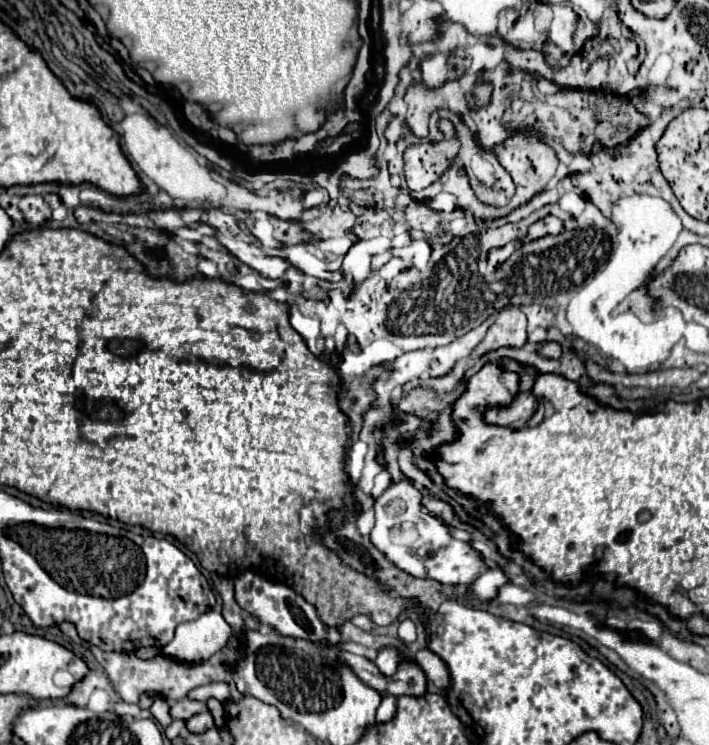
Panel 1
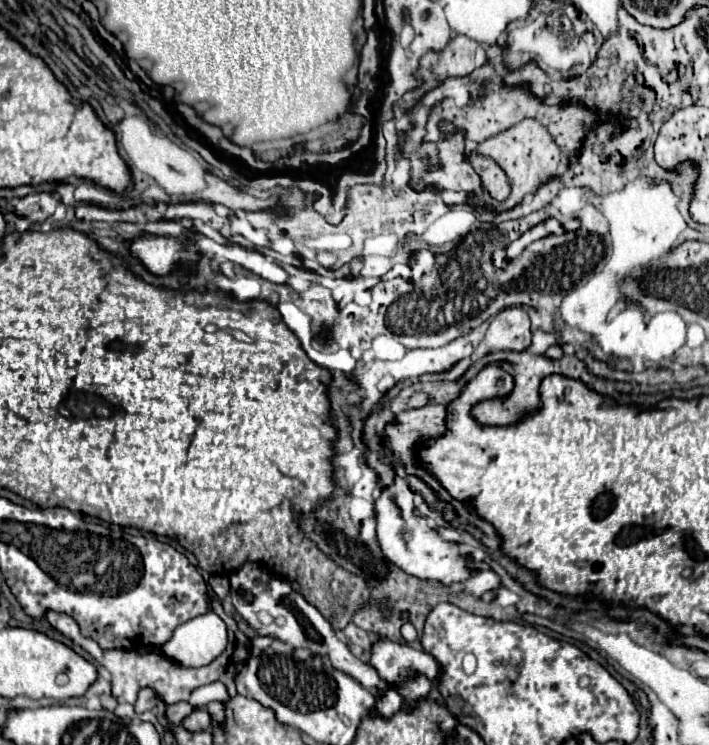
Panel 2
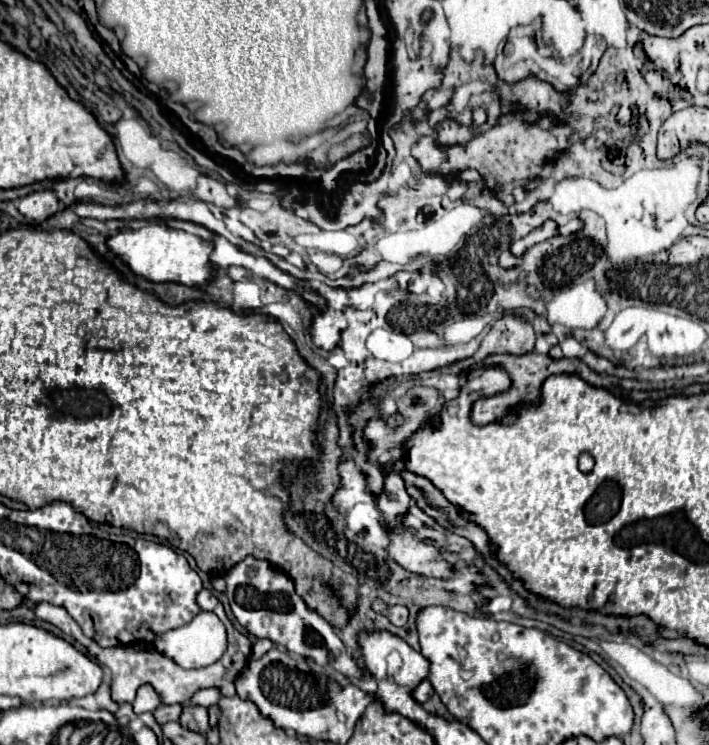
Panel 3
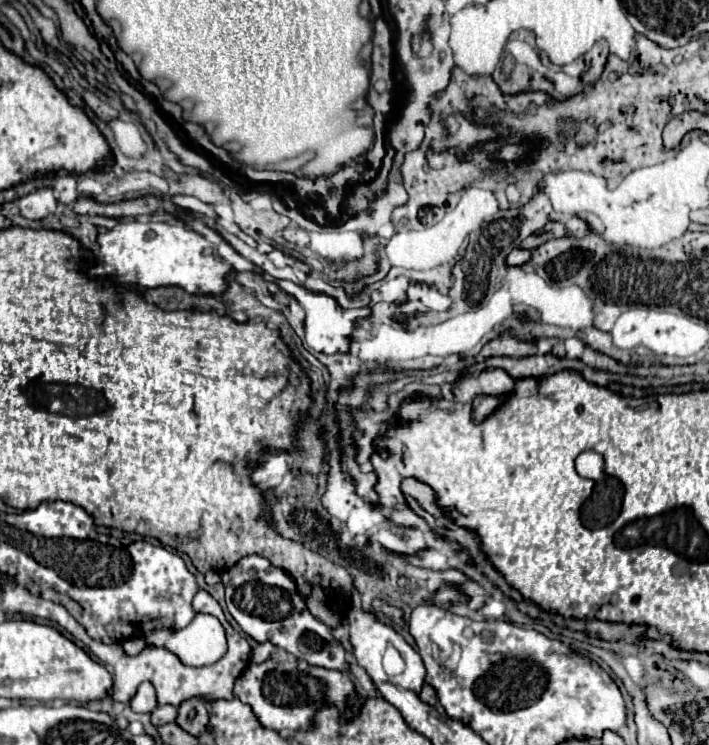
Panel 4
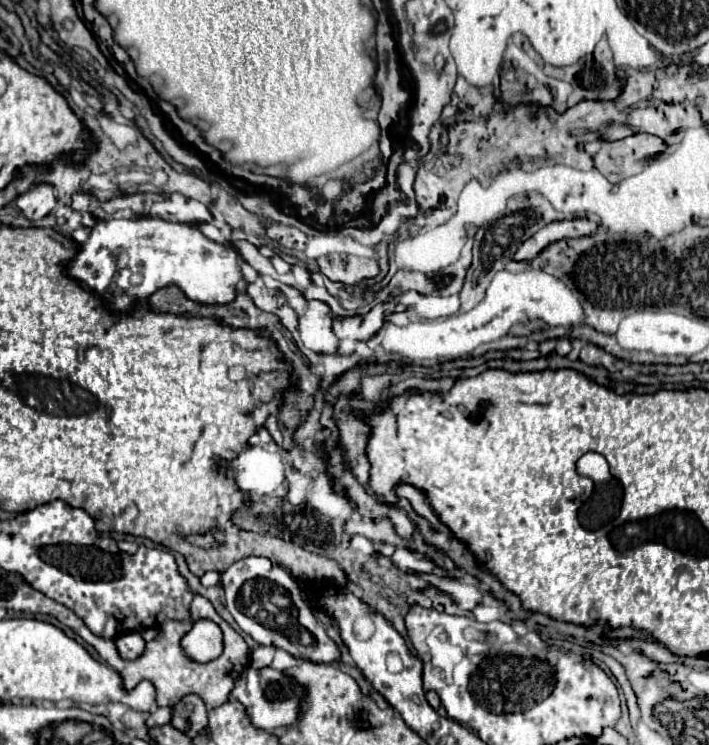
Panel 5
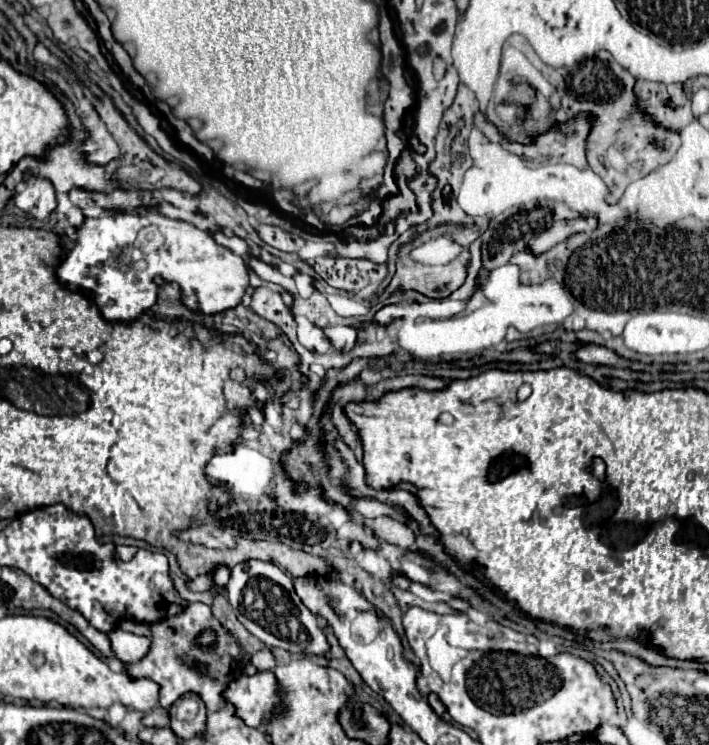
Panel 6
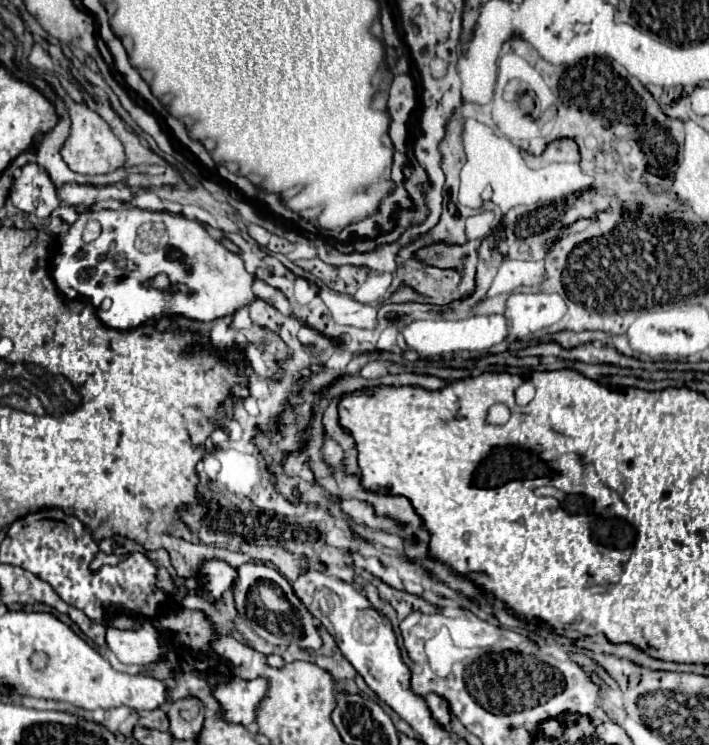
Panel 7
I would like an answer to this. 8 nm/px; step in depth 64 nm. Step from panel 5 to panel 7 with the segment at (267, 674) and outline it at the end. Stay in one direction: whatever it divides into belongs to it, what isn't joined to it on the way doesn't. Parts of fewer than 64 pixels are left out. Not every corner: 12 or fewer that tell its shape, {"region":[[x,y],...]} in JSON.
{"region":[[234,676],[216,684],[220,716],[252,724],[268,682]]}

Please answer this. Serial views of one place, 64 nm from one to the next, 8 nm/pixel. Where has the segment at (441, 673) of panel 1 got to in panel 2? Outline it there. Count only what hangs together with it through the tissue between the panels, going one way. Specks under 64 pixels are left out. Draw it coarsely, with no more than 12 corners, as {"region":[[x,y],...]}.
{"region":[[388,638],[372,644],[370,666],[392,686],[432,680],[432,656]]}

